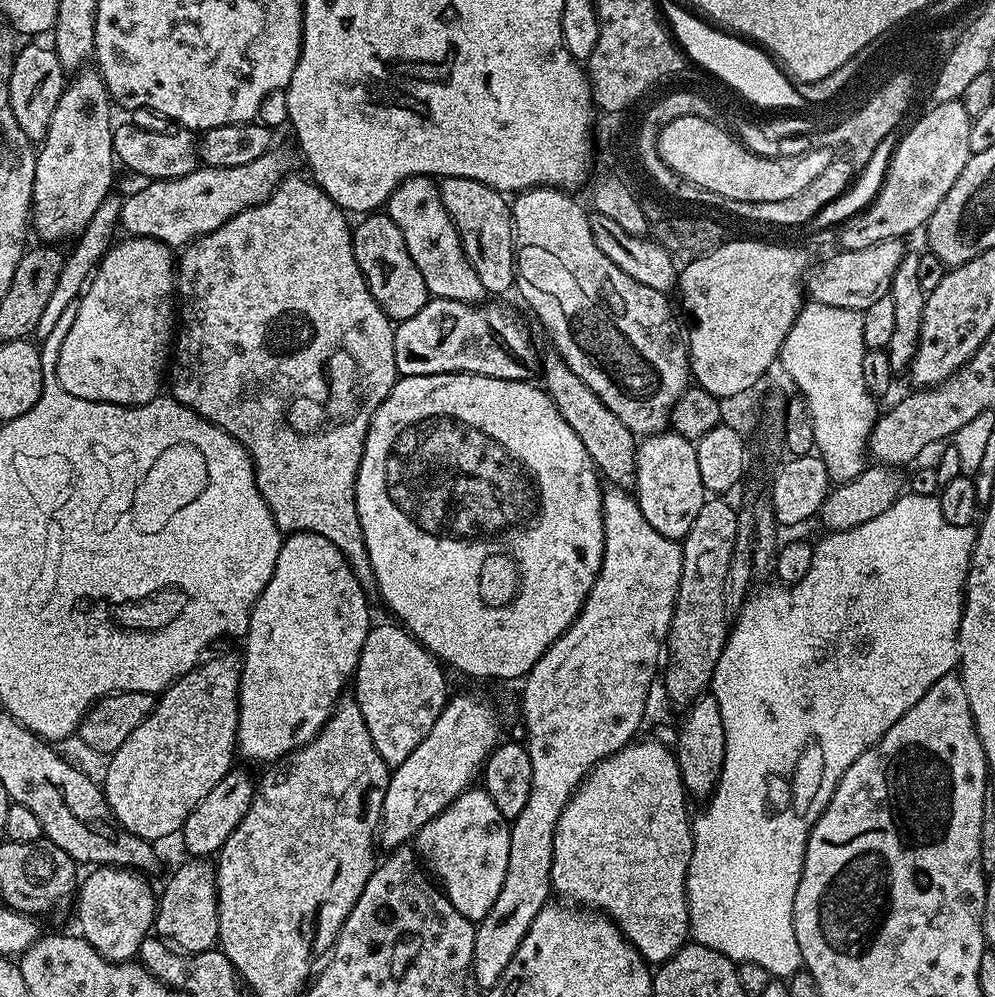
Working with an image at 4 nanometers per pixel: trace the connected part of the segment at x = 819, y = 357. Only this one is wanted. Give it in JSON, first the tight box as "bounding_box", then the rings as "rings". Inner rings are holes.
{"bounding_box":[779,302,878,482],"rings":[[[813,302],[805,303],[801,307],[790,334],[786,334],[786,342],[782,342],[780,347],[779,367],[784,367],[785,374],[796,383],[797,390],[804,395],[806,416],[807,419],[808,416],[812,419],[810,421],[812,443],[821,462],[826,466],[829,477],[836,482],[852,480],[859,472],[864,471],[868,435],[872,433],[872,427],[876,424],[878,415],[877,397],[871,396],[866,390],[866,382],[862,382],[862,358],[865,351],[862,338],[862,315],[859,311]]]}

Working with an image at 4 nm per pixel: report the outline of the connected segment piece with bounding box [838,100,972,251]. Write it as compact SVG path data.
M963 101L935 103L920 120L905 134L899 137L892 160L888 164L888 172L881 184L880 192L859 215L854 215L839 227L838 244L846 251L863 250L871 244L886 242L887 239L901 239L906 234L920 229L928 222L934 210L942 202L942 198L950 192L958 176L965 169L972 151L970 150L971 116L966 113Z

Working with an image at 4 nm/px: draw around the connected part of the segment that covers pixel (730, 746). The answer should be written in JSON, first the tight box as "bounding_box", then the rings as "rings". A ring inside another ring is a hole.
{"bounding_box":[686,494,976,951],"rings":[[[902,494],[892,503],[892,508],[886,510],[886,514],[878,514],[878,518],[870,518],[870,522],[850,530],[828,532],[825,540],[813,547],[810,570],[802,582],[776,588],[757,587],[744,601],[731,625],[728,641],[724,643],[718,658],[718,666],[714,666],[710,685],[710,695],[718,702],[718,710],[722,710],[726,754],[716,789],[706,800],[708,809],[704,816],[692,820],[692,853],[686,894],[690,936],[695,943],[710,950],[725,951],[726,933],[720,929],[720,908],[724,908],[724,892],[728,892],[728,888],[732,888],[728,896],[740,896],[740,900],[744,900],[744,896],[764,896],[764,892],[784,896],[784,888],[788,888],[788,900],[794,900],[792,888],[798,890],[810,830],[826,810],[842,774],[854,766],[863,752],[873,748],[882,734],[886,734],[886,730],[890,730],[890,726],[894,726],[894,722],[898,722],[898,718],[902,718],[902,714],[906,714],[906,710],[910,710],[910,706],[914,706],[914,702],[918,702],[918,698],[922,698],[922,694],[926,694],[926,690],[930,690],[938,678],[949,675],[957,667],[960,615],[964,613],[964,583],[976,545],[976,533],[975,527],[954,526],[946,522],[936,496]],[[724,872],[752,872],[752,876],[744,876],[744,884],[728,884],[728,880],[724,880]]]}

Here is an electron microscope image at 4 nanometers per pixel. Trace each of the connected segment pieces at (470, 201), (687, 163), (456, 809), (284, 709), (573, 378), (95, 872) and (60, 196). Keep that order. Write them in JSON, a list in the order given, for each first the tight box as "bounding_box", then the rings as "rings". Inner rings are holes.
[{"bounding_box":[439,176,516,293],"rings":[[[461,176],[443,177],[439,185],[442,202],[458,230],[466,258],[470,266],[474,266],[474,274],[478,274],[485,293],[508,291],[511,293],[516,283],[516,237],[512,235],[512,210],[505,193],[498,192],[474,178]]]},{"bounding_box":[658,116,834,202],"rings":[[[694,116],[675,118],[665,126],[658,138],[658,150],[664,165],[684,180],[722,194],[725,201],[738,202],[782,202],[794,198],[794,194],[806,190],[806,186],[826,170],[834,157],[832,152],[821,156],[811,156],[808,152],[801,156],[760,156],[741,144],[735,135]]]},{"bounding_box":[414,786,511,922],"rings":[[[473,786],[422,826],[414,847],[454,910],[470,921],[479,922],[486,918],[494,898],[498,898],[498,890],[502,890],[502,882],[506,882],[511,833],[509,821],[494,806],[490,794],[483,787]]]},{"bounding_box":[236,532,370,765],"rings":[[[294,532],[281,543],[274,574],[270,582],[266,582],[266,590],[262,590],[262,594],[256,599],[256,604],[248,619],[248,634],[242,640],[244,656],[242,655],[240,665],[240,709],[236,723],[236,746],[241,757],[245,756],[248,760],[257,760],[258,763],[267,765],[269,762],[282,760],[289,752],[294,752],[302,745],[309,744],[320,733],[322,726],[332,717],[332,709],[335,708],[337,700],[345,695],[344,687],[347,684],[349,687],[350,681],[356,675],[358,658],[362,654],[362,646],[366,642],[366,634],[370,627],[368,596],[369,593],[358,582],[354,570],[346,562],[338,546],[330,542],[330,538],[322,538],[322,534],[313,532]]]},{"bounding_box":[541,352,638,490],"rings":[[[555,352],[544,356],[541,363],[541,375],[545,392],[558,406],[574,434],[586,447],[591,460],[596,463],[596,469],[601,477],[615,487],[630,490],[636,484],[636,464],[638,440],[625,423],[568,366]]]},{"bounding_box":[76,866,155,963],"rings":[[[98,866],[89,872],[92,873],[81,881],[76,892],[79,933],[107,961],[129,963],[139,955],[141,942],[155,925],[155,891],[141,873],[131,869]]]},{"bounding_box":[30,70,114,242],"rings":[[[81,70],[67,81],[62,98],[58,98],[58,106],[54,106],[54,115],[50,117],[48,133],[36,153],[36,169],[34,170],[34,194],[32,195],[32,218],[30,221],[34,232],[44,242],[60,242],[79,237],[84,228],[98,210],[98,206],[110,196],[112,188],[112,108],[114,101],[108,95],[108,87],[99,71]]]}]

